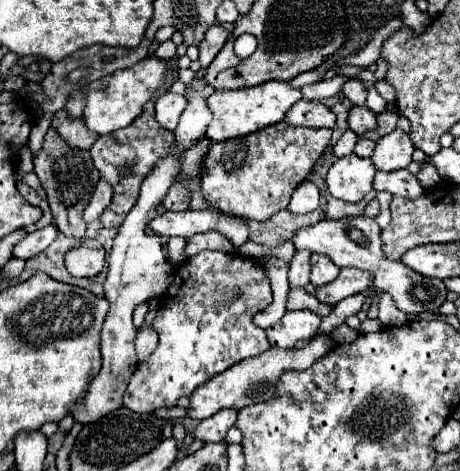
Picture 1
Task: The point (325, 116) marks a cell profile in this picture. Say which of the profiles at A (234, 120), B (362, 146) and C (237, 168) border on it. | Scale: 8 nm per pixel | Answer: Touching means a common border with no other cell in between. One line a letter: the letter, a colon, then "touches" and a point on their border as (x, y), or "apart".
A: touches (292, 106)
B: apart
C: touches (307, 126)

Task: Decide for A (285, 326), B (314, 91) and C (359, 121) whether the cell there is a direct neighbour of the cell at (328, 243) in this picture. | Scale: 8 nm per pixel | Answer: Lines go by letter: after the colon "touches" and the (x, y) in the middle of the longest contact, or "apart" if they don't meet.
A: apart
B: apart
C: apart

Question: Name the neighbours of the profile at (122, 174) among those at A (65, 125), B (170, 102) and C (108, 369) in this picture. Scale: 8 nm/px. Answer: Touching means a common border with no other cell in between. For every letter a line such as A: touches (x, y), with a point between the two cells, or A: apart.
A: touches (93, 142)
B: touches (157, 121)
C: touches (144, 178)

